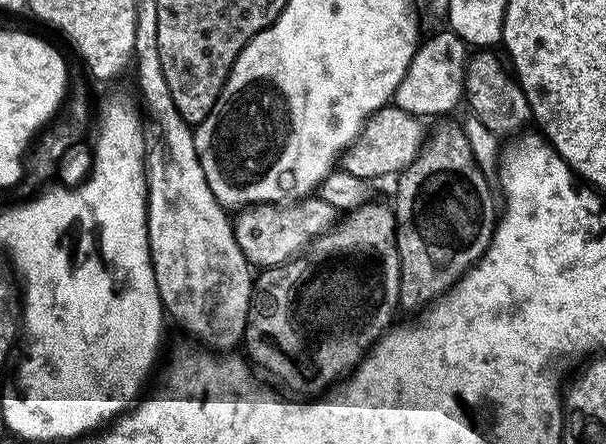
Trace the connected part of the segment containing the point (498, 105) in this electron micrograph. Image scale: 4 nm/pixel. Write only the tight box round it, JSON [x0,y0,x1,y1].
[463,51,531,138]

